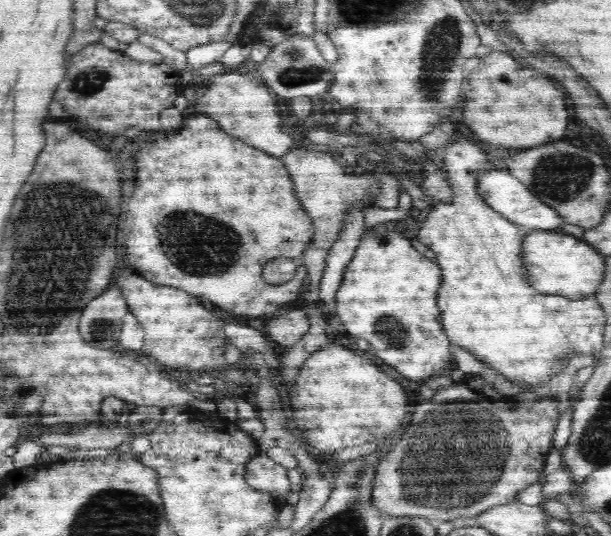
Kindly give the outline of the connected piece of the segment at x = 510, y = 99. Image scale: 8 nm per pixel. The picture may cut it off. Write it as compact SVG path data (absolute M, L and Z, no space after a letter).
M491 52L481 58L481 64L468 78L469 90L465 96L467 112L463 113L463 121L469 124L469 130L473 130L472 134L479 136L479 140L503 148L529 148L559 140L563 136L569 122L563 98L565 94L557 90L549 78L537 74L535 70L523 68L505 52Z

